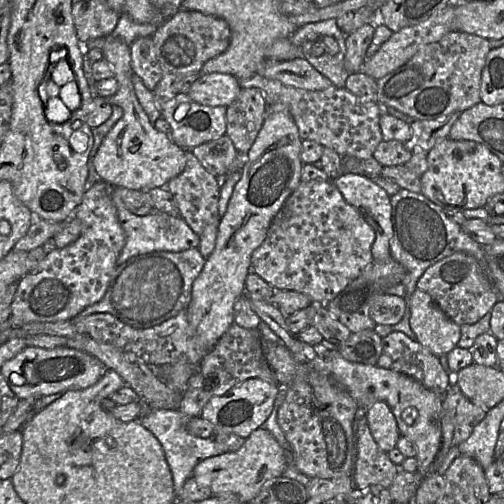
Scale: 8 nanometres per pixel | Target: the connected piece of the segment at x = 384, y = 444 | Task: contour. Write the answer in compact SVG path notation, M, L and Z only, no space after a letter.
M377 401L365 409L367 423L371 435L384 452L388 452L397 445L401 436L397 421L385 402Z

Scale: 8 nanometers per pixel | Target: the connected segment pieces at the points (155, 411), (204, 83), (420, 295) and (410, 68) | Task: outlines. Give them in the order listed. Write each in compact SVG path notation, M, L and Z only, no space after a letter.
M151 408L147 415L139 419L139 422L155 435L163 447L166 461L172 473L174 490L178 498L184 483L193 475L195 466L206 458L223 453L214 437L197 437L187 430L187 423L191 418L179 409Z
M201 73L188 95L201 105L228 107L236 100L241 89L238 79L231 74Z
M418 288L410 298L409 323L417 341L438 357L457 347L461 337L460 326L445 315L429 294Z
M452 31L437 42L422 47L407 63L376 81L377 100L382 107L392 107L415 120L434 120L452 113L462 113L481 102L480 82L489 40L466 32Z

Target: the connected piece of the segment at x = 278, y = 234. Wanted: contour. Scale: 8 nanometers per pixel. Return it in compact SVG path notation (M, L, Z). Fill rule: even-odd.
M331 180L301 181L271 222L263 243L251 259L251 271L276 291L293 290L306 294L313 304L326 305L358 278L373 261L375 231L359 211L348 204Z

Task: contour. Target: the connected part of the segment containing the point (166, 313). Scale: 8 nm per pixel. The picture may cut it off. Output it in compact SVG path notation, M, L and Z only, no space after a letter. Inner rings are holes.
M199 248L181 252L156 251L131 258L116 266L105 296L80 312L78 317L109 313L137 329L160 325L182 311L187 311L195 280L204 268L206 258Z

